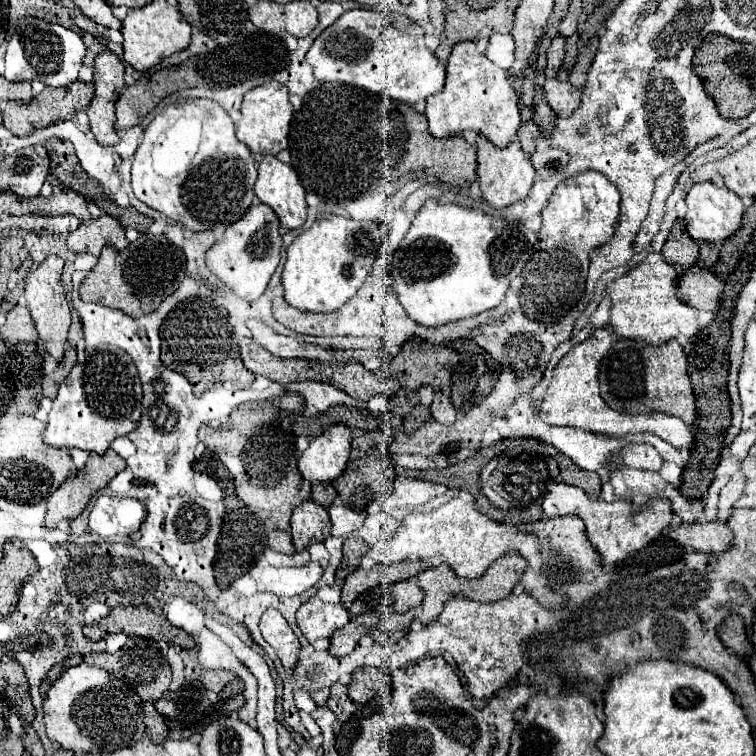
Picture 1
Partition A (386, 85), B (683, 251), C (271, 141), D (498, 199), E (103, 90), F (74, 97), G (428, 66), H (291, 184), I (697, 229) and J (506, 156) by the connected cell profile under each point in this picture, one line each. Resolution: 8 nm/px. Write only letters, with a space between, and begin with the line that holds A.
A G
B
C
D J
E
F
H
I

